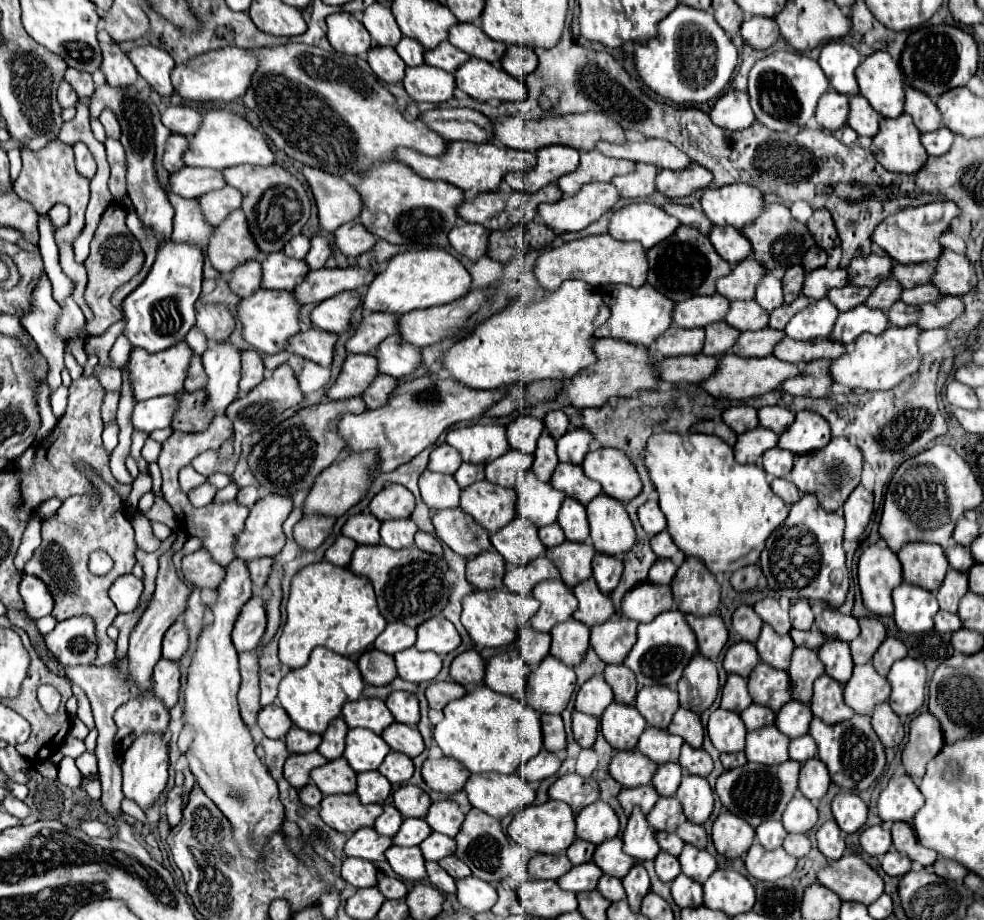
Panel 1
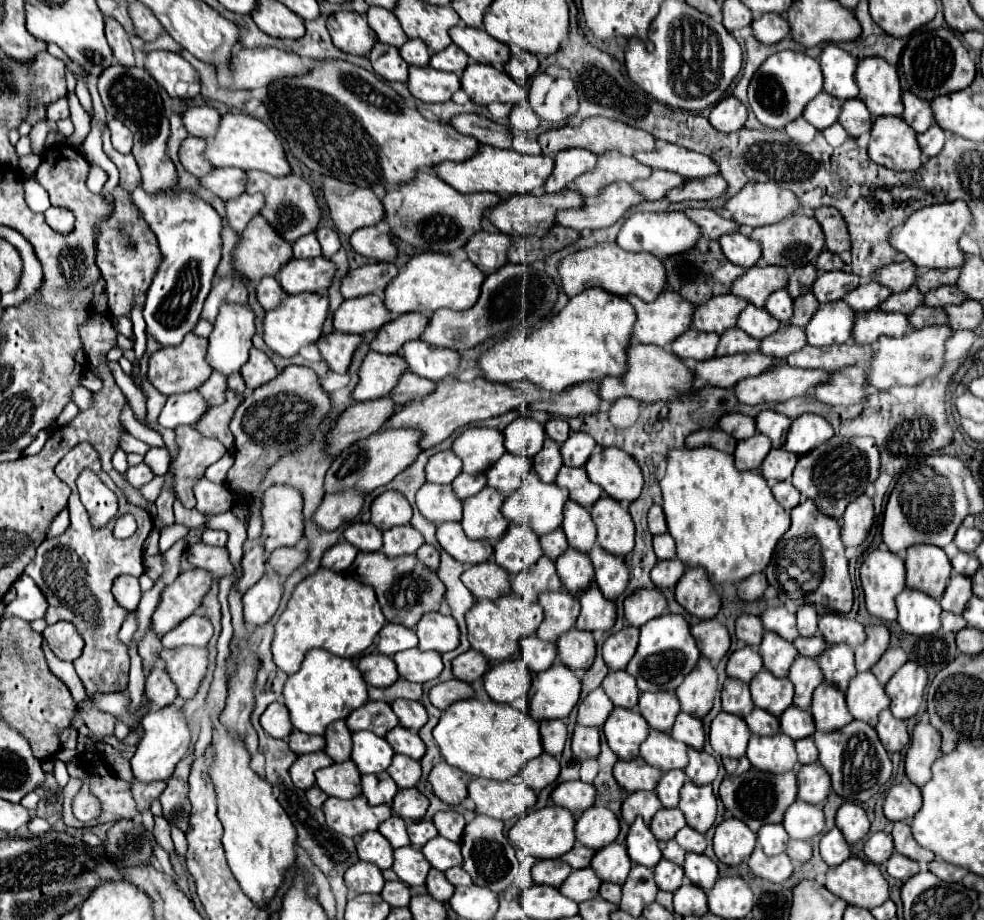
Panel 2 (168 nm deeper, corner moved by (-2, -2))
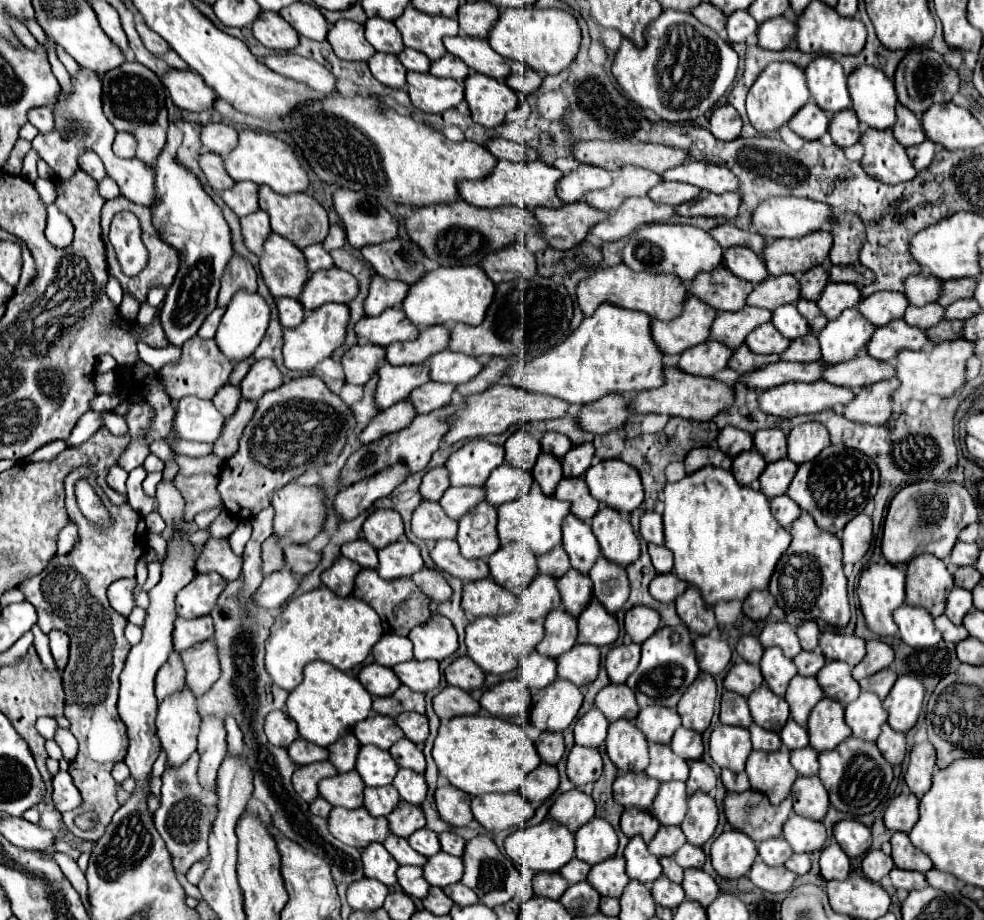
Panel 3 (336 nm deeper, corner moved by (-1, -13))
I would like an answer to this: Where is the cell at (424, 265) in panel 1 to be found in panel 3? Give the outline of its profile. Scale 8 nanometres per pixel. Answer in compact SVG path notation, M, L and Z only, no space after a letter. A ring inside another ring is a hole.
M454 266L454 268L436 268L426 272L422 280L408 288L406 298L402 300L402 310L414 326L434 326L434 324L470 324L478 326L484 320L486 308L492 302L496 286L488 276L484 276L478 266Z

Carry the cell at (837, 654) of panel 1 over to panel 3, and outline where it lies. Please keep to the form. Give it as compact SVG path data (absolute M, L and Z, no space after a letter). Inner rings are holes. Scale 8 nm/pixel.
M828 662L816 676L824 696L838 700L840 704L850 704L860 694L860 684L852 678L852 668L842 662Z

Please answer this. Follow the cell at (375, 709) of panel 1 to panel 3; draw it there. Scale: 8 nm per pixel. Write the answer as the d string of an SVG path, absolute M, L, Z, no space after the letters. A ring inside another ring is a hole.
M380 714L368 716L366 720L358 722L352 734L360 740L360 744L374 744L384 750L388 750L394 742L398 742L404 736L404 732L398 728L394 718Z

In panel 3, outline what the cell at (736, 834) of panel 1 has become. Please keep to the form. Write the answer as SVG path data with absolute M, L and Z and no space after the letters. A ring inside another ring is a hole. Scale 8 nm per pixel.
M738 830L722 832L712 844L712 866L722 878L740 878L744 876L754 858L756 858L756 844L750 836Z

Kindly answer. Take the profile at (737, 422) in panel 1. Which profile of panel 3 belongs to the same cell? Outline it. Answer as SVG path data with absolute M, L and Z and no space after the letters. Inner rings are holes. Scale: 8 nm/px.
M726 426L724 430L720 430L718 434L718 448L722 452L726 452L728 456L738 456L744 450L752 448L752 436L744 430L738 430L734 426Z

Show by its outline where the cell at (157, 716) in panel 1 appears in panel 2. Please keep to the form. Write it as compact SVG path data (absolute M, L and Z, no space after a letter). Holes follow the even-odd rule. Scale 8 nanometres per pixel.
M163 659L157 661L157 665L153 667L153 671L147 675L147 683L145 683L145 697L151 701L149 711L153 709L161 709L165 705L171 705L177 697L177 689L175 683L171 681L171 677L165 671Z

